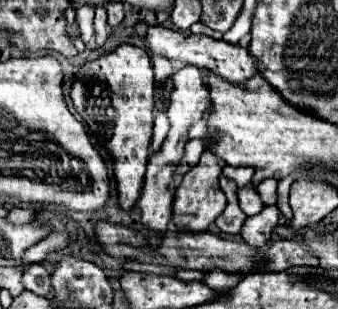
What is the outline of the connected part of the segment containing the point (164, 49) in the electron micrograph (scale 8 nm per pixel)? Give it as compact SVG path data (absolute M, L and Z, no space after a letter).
M150 26L144 42L148 44L148 48L154 54L166 56L170 60L180 60L184 64L192 64L198 68L206 68L206 70L214 72L216 76L220 76L228 82L240 84L240 82L250 80L250 76L258 74L256 60L248 54L248 50L242 46L232 46L224 40L214 40L208 36L198 36L198 34L186 34L186 32L178 32L178 30L164 28L164 26Z

